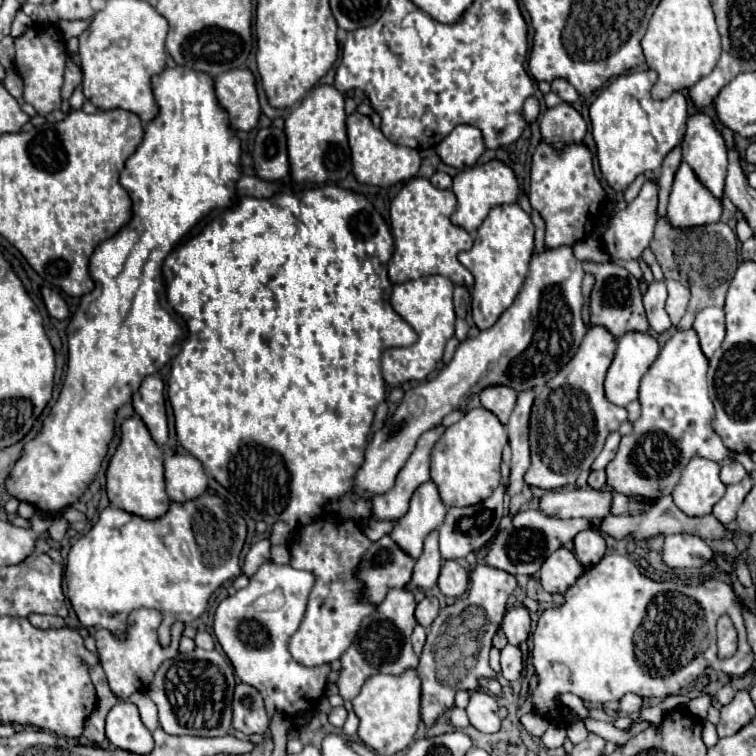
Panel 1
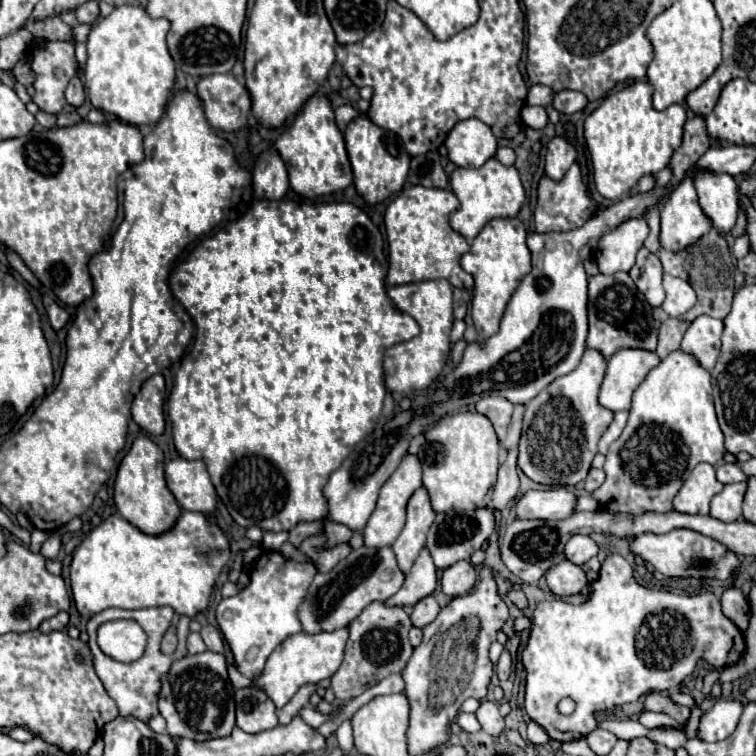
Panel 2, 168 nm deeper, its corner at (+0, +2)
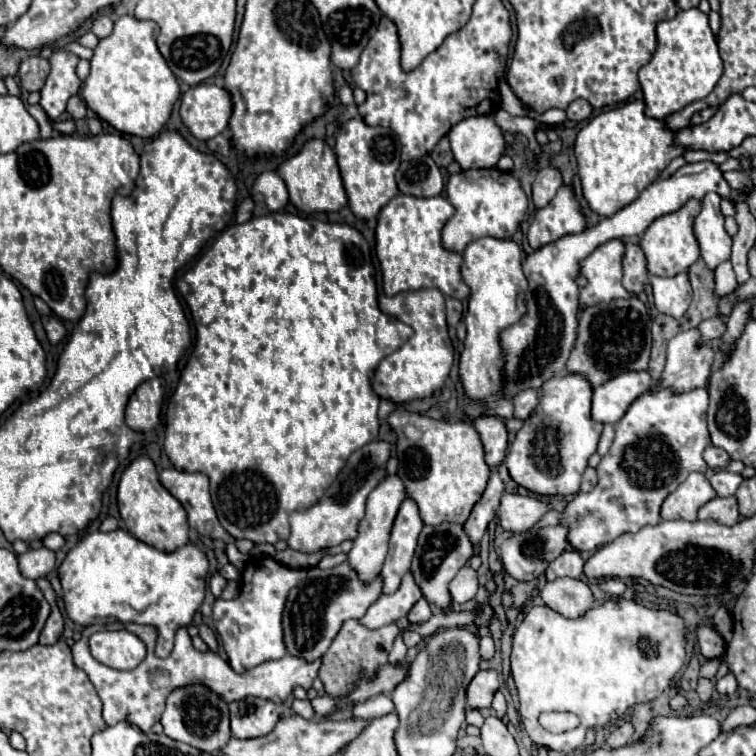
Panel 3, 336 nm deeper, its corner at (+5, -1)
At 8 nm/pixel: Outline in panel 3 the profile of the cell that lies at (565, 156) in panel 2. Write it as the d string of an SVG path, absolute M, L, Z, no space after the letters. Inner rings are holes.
M545 167L537 171L537 179L533 183L533 203L537 209L545 207L563 185L561 171L557 167Z

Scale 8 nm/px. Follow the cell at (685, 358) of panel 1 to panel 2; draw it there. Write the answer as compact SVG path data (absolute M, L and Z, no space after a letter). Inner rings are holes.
M678 348L660 360L636 388L628 424L606 454L606 482L592 494L610 512L668 512L692 468L698 462L716 464L724 454L724 434L712 404L710 372L692 354Z

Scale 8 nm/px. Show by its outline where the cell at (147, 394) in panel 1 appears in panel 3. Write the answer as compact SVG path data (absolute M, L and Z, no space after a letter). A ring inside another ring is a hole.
M159 379L143 383L131 397L125 409L125 421L133 431L151 431L159 423L164 402L164 390Z

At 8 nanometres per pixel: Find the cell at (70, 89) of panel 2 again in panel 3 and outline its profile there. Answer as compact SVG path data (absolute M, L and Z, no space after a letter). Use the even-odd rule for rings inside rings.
M73 95L67 103L67 113L73 117L73 119L85 119L87 117L87 105L83 103L83 99L79 95Z

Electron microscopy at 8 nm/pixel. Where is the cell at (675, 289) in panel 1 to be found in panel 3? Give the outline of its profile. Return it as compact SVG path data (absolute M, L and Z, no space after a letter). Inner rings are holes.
M679 273L675 277L649 277L653 289L653 303L659 313L671 317L683 317L691 303L691 281L687 273Z

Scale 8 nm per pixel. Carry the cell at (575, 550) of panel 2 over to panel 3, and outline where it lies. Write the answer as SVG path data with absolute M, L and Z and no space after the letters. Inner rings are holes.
M563 551L563 555L559 559L555 559L545 571L547 581L559 579L559 577L579 579L581 573L583 573L583 559L577 551Z

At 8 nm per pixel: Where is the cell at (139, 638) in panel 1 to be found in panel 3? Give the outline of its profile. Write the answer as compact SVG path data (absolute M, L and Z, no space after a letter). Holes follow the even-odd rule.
M107 623L107 625L89 625L83 629L81 639L71 647L73 651L73 661L79 669L83 669L91 683L95 685L101 701L103 701L103 719L107 725L115 725L119 721L129 721L133 725L137 725L143 733L149 733L153 723L157 723L161 719L161 713L165 709L165 699L167 695L177 689L177 687L187 687L187 685L205 685L209 687L213 693L217 693L225 703L231 701L239 701L245 697L261 697L261 699L271 699L273 703L283 703L287 695L291 695L293 687L301 685L305 689L311 687L313 679L317 677L319 671L319 663L303 663L303 659L295 659L293 655L285 655L283 659L277 661L267 661L261 663L249 671L245 671L243 675L235 673L229 663L213 653L213 651L197 651L191 643L191 637L187 633L185 627L181 627L175 635L175 647L173 653L165 659L159 659L155 655L154 648L157 639L157 632L149 625L135 625L135 623ZM103 629L127 629L133 635L137 635L145 647L147 647L147 657L131 671L117 671L111 669L103 663L99 663L97 659L93 659L91 651L89 651L89 637L95 631L103 631Z

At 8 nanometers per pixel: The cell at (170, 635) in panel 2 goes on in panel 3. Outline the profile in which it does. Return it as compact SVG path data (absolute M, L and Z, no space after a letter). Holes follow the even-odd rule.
M125 529L111 533L89 533L75 545L57 569L63 585L65 611L77 625L93 625L99 619L151 625L157 631L155 655L167 657L179 627L187 627L203 603L207 557L199 543L165 553L139 541Z

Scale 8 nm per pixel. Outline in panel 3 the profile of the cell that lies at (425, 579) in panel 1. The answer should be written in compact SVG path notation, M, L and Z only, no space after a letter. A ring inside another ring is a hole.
M407 573L401 581L401 587L393 595L381 595L359 619L359 623L367 629L379 629L383 625L395 623L401 617L405 617L419 599L421 591L417 583L411 579L411 573Z

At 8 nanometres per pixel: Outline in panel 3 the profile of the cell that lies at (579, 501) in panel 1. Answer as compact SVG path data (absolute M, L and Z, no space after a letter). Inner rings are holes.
M505 493L497 509L501 527L511 533L523 533L531 529L545 513L547 513L547 505L543 501L513 493Z

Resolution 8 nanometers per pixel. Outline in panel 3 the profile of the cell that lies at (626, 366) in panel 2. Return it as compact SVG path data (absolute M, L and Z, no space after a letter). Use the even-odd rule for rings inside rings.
M625 371L615 379L593 389L591 417L597 423L617 423L629 405L651 387L653 379L647 371Z

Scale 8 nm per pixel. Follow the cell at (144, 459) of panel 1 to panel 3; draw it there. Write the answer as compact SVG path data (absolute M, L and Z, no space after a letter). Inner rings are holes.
M139 457L127 467L119 483L117 503L119 503L119 511L127 531L133 533L143 543L167 553L189 543L187 513L183 505L159 483L155 465L149 457Z

